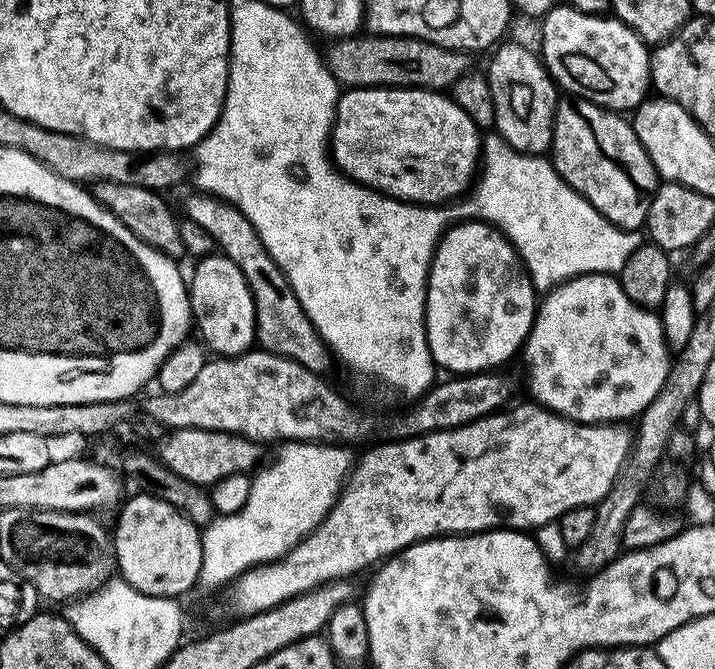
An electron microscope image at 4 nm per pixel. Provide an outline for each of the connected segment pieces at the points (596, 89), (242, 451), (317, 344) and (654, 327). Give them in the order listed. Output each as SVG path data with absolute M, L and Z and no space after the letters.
M557 6L548 11L542 24L539 51L544 67L565 93L613 110L635 110L649 95L649 45L620 20L587 16L570 6Z
M177 428L169 431L164 439L159 441L158 459L167 468L174 470L178 478L186 478L186 482L211 486L230 474L251 473L261 463L259 447L261 445L257 441L240 436L236 432Z
M195 195L185 202L183 215L187 219L198 222L198 226L202 226L202 230L206 230L206 234L212 236L213 245L223 255L230 257L238 266L238 270L242 270L242 274L250 286L250 294L254 298L256 344L263 351L273 352L275 356L283 356L285 360L293 360L306 366L306 370L321 374L327 373L327 368L334 364L334 357L328 345L324 343L324 339L318 334L316 327L310 322L310 318L306 318L294 290L288 285L288 279L284 277L284 271L280 269L278 262L274 262L274 258L270 258L266 246L262 246L262 238L258 238L258 230L254 230L250 218L246 218L246 214L242 214L242 210L238 210L233 204L227 204L225 200L219 200L216 196Z
M606 272L582 274L581 276L575 276L573 280L563 280L562 283L543 293L536 309L536 317L532 323L530 334L524 340L523 356L524 368L528 371L528 392L532 395L529 397L535 403L549 408L557 416L564 416L567 420L576 420L580 424L628 422L624 420L630 419L629 421L631 421L633 418L639 417L640 413L646 410L646 406L650 406L650 402L654 402L658 390L662 390L662 386L666 382L666 374L672 368L673 362L659 315L655 311L641 308L639 304L635 304L622 290L619 279L615 275Z

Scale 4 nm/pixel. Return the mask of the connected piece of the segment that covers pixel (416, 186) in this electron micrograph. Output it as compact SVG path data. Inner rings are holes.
M349 88L341 95L336 104L336 120L332 124L330 137L330 159L341 172L350 180L357 181L365 188L372 188L376 192L383 192L385 196L394 196L397 200L422 204L425 206L444 206L457 198L463 197L473 187L478 176L478 165L482 160L482 132L476 123L452 101L451 95L440 90L429 90L426 88Z

